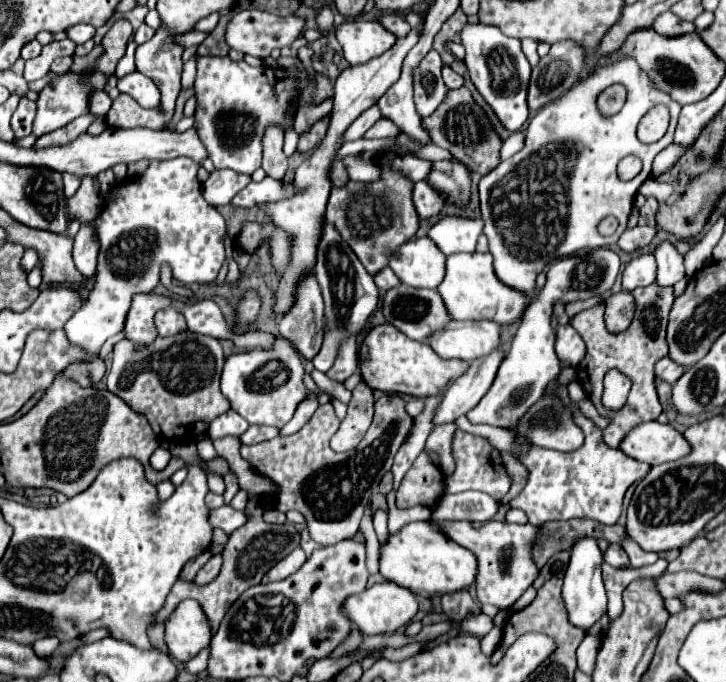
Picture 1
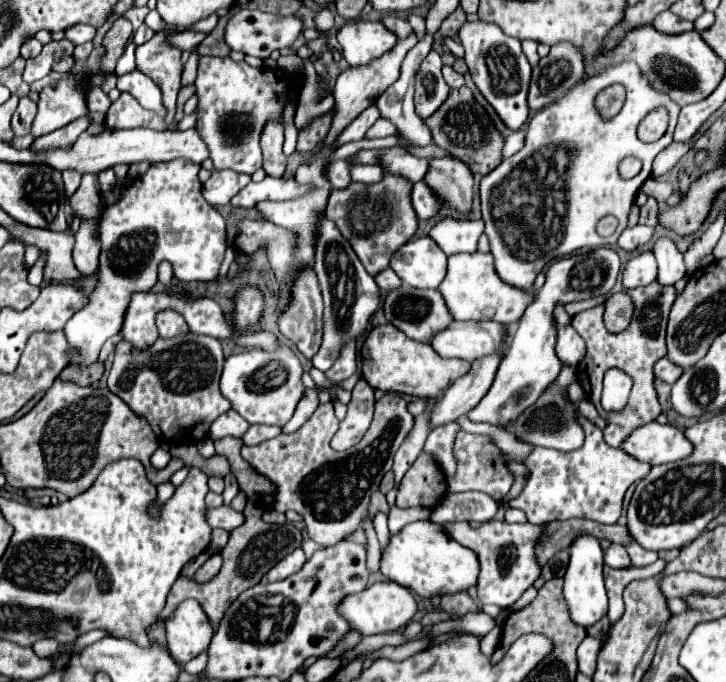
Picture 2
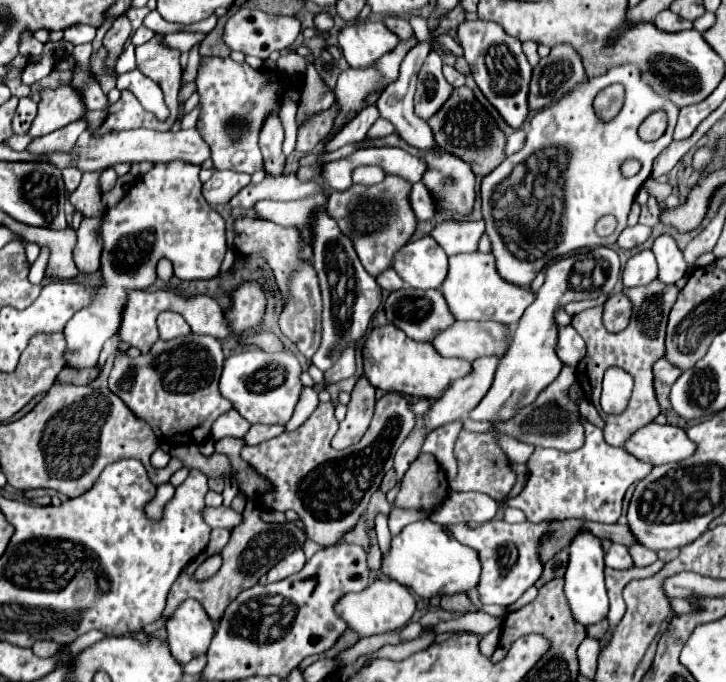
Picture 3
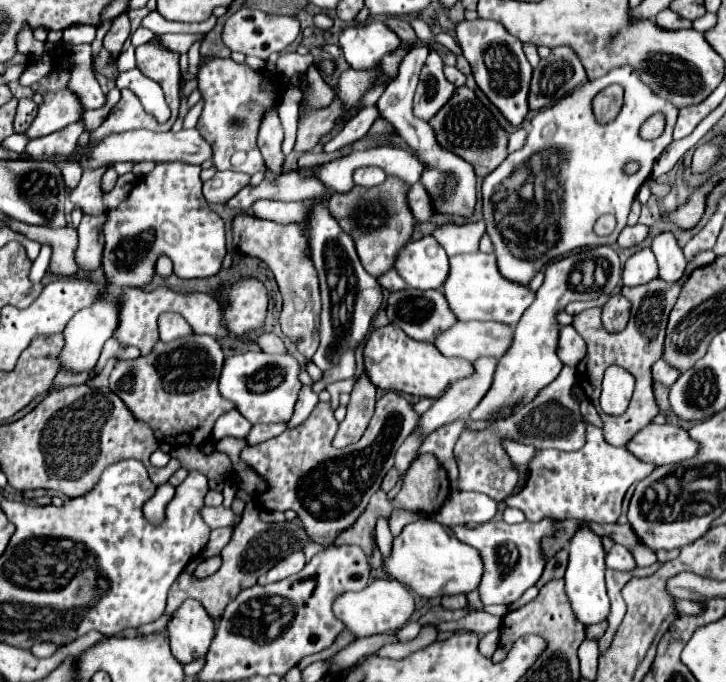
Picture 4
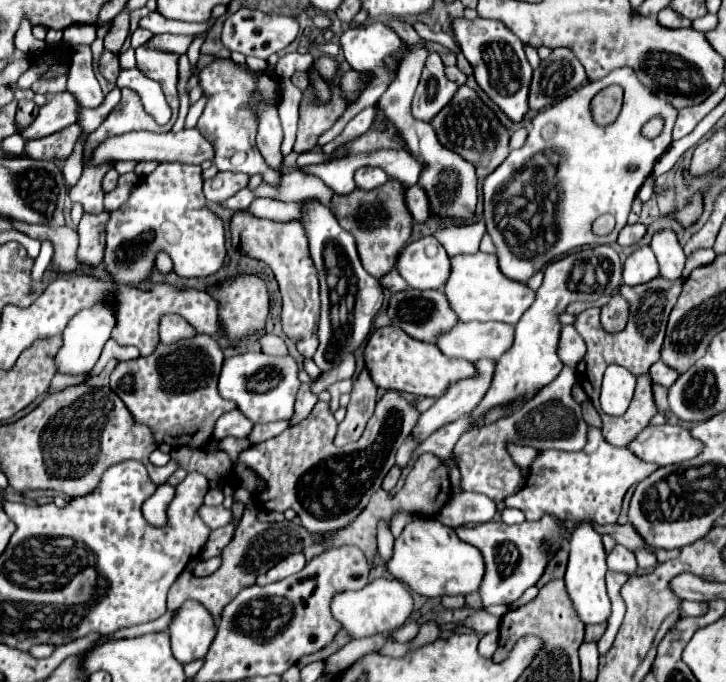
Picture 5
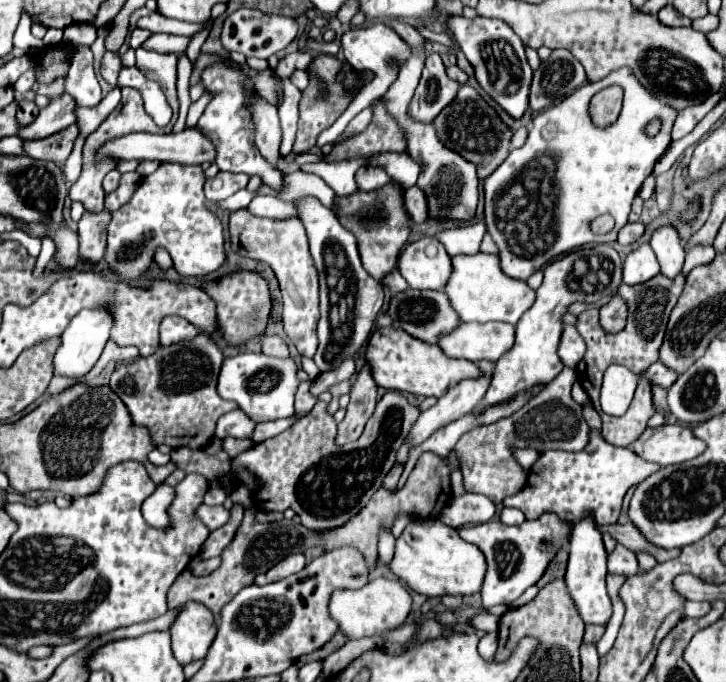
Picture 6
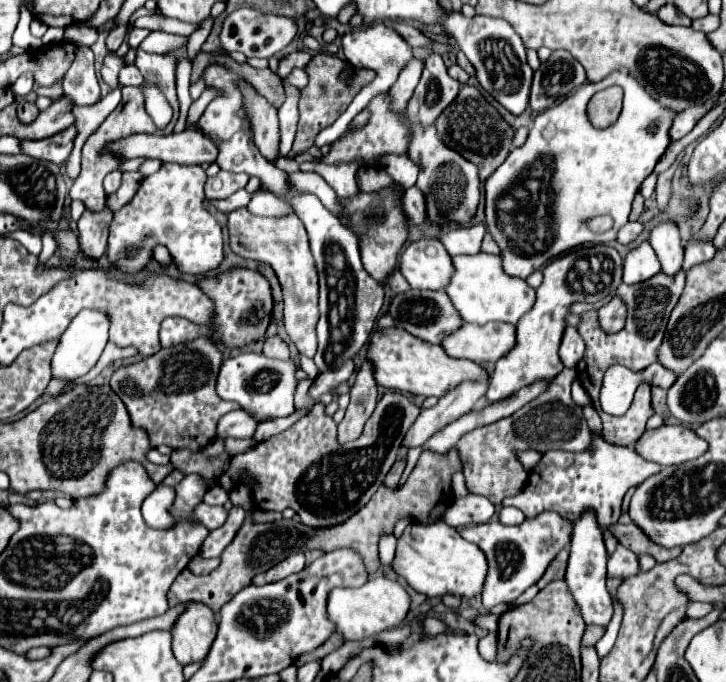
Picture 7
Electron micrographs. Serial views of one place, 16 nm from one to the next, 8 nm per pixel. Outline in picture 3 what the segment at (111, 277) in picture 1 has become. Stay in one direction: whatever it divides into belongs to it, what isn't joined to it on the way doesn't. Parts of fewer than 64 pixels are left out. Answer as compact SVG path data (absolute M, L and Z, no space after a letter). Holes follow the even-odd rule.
M172 160L172 162L160 162L154 164L152 170L148 170L144 176L140 176L136 182L130 184L124 198L104 210L104 220L100 224L100 236L102 236L102 256L100 256L100 284L92 296L92 302L78 310L66 324L64 336L68 342L66 348L66 366L74 368L88 368L96 364L98 354L104 346L104 342L114 336L120 330L122 324L122 312L128 302L128 294L132 290L148 290L156 282L156 266L162 258L168 258L174 266L174 276L180 280L210 280L216 278L220 272L220 264L224 260L226 252L226 230L224 230L224 218L204 200L202 196L202 182L198 178L200 166L184 162L184 160Z

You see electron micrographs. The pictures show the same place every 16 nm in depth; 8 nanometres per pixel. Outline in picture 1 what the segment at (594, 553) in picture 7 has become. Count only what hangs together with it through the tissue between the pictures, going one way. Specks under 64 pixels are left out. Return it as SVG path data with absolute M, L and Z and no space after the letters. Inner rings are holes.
M584 538L574 544L570 550L572 558L568 564L568 570L564 574L564 586L562 586L562 600L568 612L568 622L576 628L582 628L588 632L600 616L606 612L606 590L602 584L602 574L600 574L600 562L602 562L602 552L596 544L594 538Z

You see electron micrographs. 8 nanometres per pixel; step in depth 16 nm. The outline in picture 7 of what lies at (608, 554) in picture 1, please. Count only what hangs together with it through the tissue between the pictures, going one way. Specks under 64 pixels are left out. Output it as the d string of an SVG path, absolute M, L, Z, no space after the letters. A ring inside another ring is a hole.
M620 546L620 548L616 548L614 554L608 556L608 574L610 576L630 578L630 576L634 576L638 572L640 572L638 556L632 550Z

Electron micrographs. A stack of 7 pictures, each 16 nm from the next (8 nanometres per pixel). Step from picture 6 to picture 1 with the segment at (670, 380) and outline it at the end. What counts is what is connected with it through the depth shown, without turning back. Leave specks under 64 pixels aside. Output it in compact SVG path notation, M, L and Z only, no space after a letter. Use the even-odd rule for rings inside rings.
M668 356L656 362L656 376L664 378L668 384L674 384L674 382L682 376L682 372L686 372L686 368L680 366L680 364L676 364L676 362L670 360Z

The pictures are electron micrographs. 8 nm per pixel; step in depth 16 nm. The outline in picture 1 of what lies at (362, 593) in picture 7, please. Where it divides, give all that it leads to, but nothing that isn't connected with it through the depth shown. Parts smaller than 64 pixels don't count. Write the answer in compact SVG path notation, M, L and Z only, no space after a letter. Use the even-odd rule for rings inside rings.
M378 582L368 590L364 590L362 594L348 598L344 604L344 612L364 634L394 634L402 630L406 624L410 624L410 620L416 616L418 600L410 590L394 582Z

